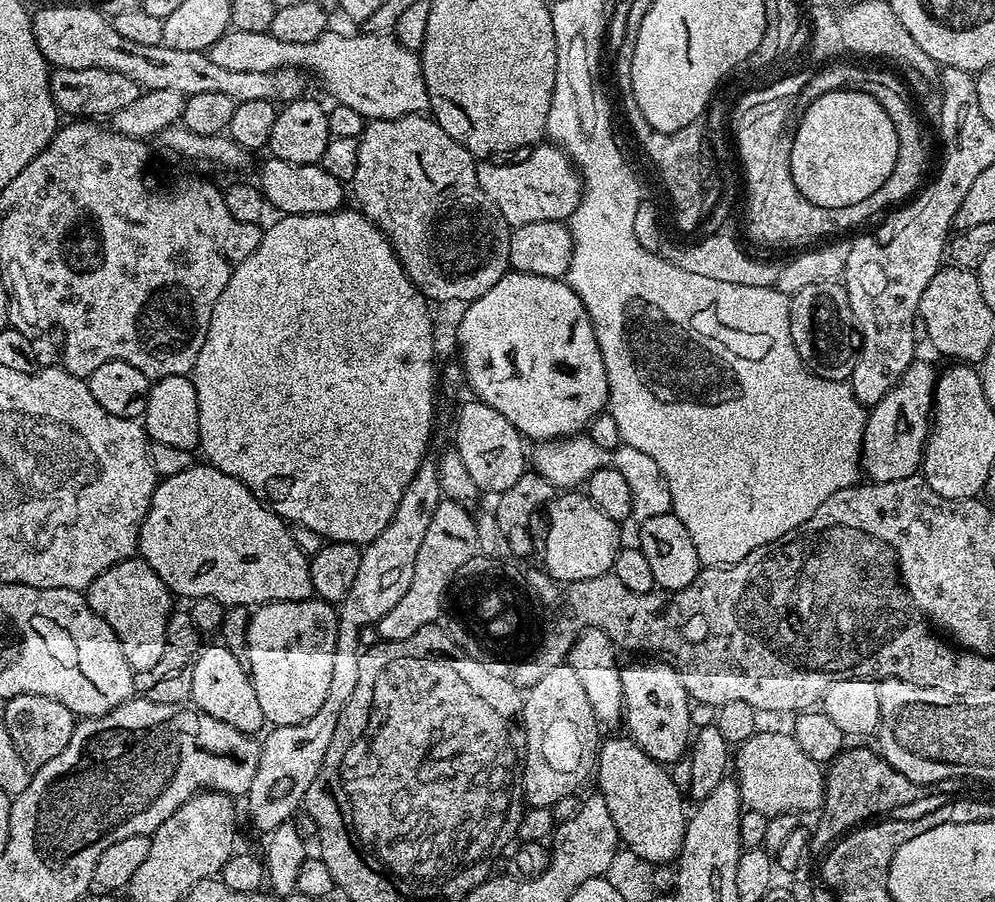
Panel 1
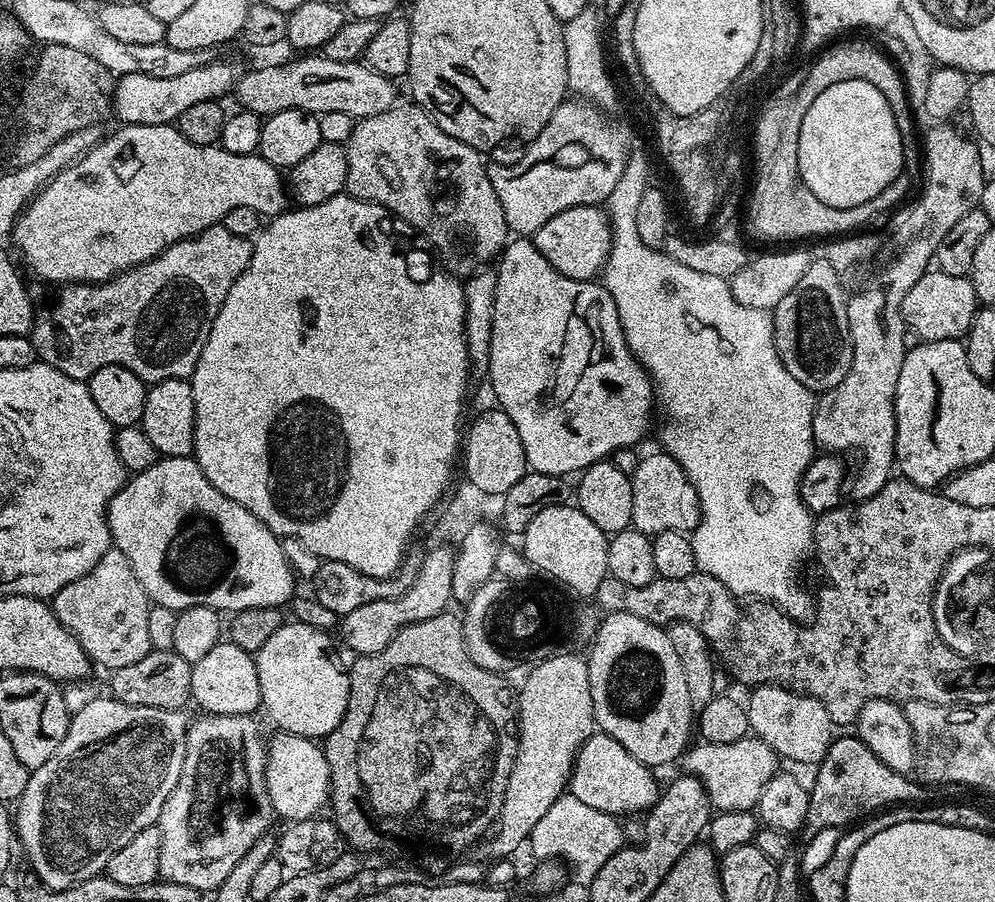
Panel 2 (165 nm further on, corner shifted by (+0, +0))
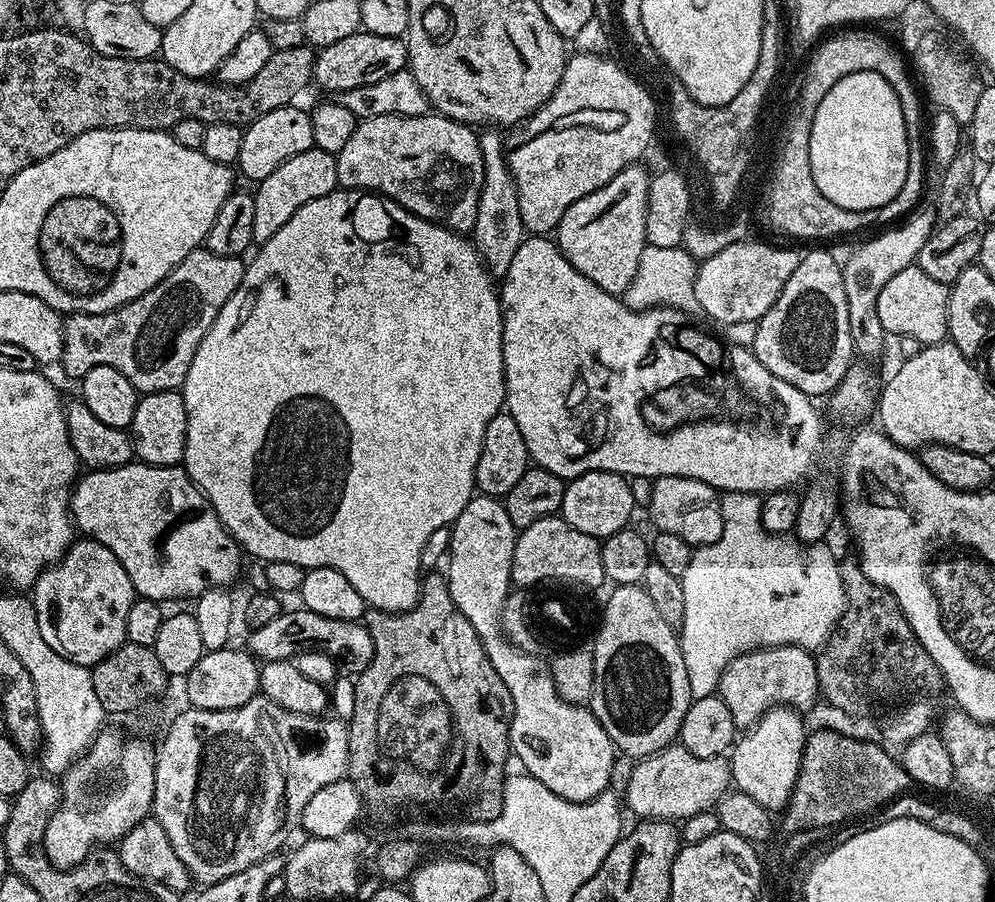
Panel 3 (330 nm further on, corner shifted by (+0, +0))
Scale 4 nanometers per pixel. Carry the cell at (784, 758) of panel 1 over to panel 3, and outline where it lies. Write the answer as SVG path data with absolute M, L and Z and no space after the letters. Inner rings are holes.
M675 742L652 756L635 761L633 774L630 777L629 785L626 786L626 790L622 795L622 800L626 805L627 811L632 811L636 818L640 820L653 819L682 822L694 814L702 814L715 809L717 802L732 787L732 766L724 756L694 758L694 754L690 754L690 750L686 750L679 742Z

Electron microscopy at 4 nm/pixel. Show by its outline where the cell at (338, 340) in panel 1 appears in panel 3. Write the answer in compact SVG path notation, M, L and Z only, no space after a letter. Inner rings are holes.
M337 190L326 194L322 198L314 198L314 202L306 202L286 226L282 226L266 243L255 249L256 257L247 261L244 277L240 288L230 294L226 306L214 318L210 330L202 338L198 350L194 354L194 362L190 362L190 370L186 374L182 391L186 402L186 450L182 467L188 477L194 481L200 493L212 503L212 509L224 523L224 528L234 537L236 543L249 557L263 560L267 563L288 562L302 569L333 568L342 573L350 586L362 594L368 608L377 608L383 612L405 612L420 603L422 591L422 571L420 572L420 559L424 556L424 547L432 540L432 535L439 528L447 529L462 514L462 510L471 502L476 487L476 467L478 454L482 454L482 438L486 434L486 426L490 426L490 418L494 418L505 407L504 402L504 355L502 354L502 334L504 333L504 312L500 309L500 294L493 277L489 276L488 269L480 261L476 247L471 239L465 238L459 232L452 232L441 224L432 224L420 216L408 212L401 204L395 204L387 196L363 190Z

